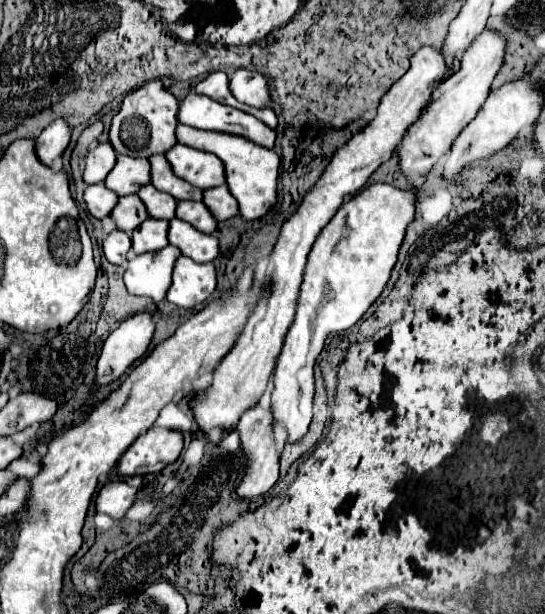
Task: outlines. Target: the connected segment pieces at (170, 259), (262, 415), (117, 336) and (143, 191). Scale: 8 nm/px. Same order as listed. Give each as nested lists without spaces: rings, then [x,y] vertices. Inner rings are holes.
[[[168,245],[162,251],[152,251],[130,259],[128,269],[124,271],[124,283],[128,293],[162,301],[172,281],[174,261],[180,255],[182,253],[174,245]]]
[[[260,405],[246,411],[238,423],[238,435],[240,435],[240,447],[244,453],[246,467],[244,467],[242,479],[236,483],[236,495],[242,499],[258,497],[258,495],[266,493],[266,489],[270,489],[278,481],[278,455],[276,455],[276,447],[274,447],[270,411],[262,409]]]
[[[138,313],[126,319],[110,337],[104,341],[102,353],[96,365],[94,391],[118,381],[124,371],[146,353],[154,333],[154,323],[148,313]]]
[[[148,183],[148,185],[140,187],[138,197],[146,205],[146,211],[148,211],[150,217],[154,217],[154,219],[172,219],[174,217],[178,201],[172,195],[162,193]]]

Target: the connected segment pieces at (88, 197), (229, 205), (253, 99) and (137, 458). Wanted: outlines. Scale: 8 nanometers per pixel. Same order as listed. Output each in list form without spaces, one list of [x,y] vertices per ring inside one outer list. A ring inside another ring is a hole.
[[[98,183],[98,185],[88,185],[86,187],[84,201],[88,205],[88,211],[96,219],[104,219],[114,209],[114,205],[118,201],[118,195],[114,191],[110,191],[110,189],[106,189],[102,183]]]
[[[220,185],[220,187],[214,187],[214,189],[206,189],[202,201],[208,207],[208,211],[214,215],[216,221],[226,221],[226,219],[238,215],[238,205],[236,205],[236,201],[230,195],[226,185]]]
[[[236,69],[230,75],[230,91],[232,95],[250,107],[268,107],[270,93],[266,87],[264,75],[248,69]]]
[[[154,425],[124,451],[116,463],[116,471],[124,477],[158,473],[168,463],[176,461],[180,451],[182,433]]]

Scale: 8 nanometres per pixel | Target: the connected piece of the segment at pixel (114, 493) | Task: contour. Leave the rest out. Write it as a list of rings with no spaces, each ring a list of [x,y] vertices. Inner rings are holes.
[[[112,481],[106,483],[96,497],[96,511],[106,513],[114,519],[122,519],[126,511],[132,507],[136,497],[136,487],[128,485],[126,481]]]

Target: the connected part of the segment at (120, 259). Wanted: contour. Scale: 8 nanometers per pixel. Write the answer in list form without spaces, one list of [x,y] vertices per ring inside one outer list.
[[[112,231],[104,239],[104,255],[112,265],[122,265],[130,251],[130,237],[124,231]]]

